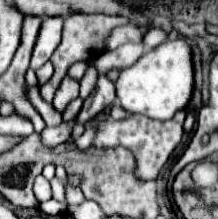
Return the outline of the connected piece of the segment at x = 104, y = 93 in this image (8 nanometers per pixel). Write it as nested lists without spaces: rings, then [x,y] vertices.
[[[98,74],[98,82],[96,88],[90,92],[90,96],[84,100],[84,106],[76,118],[76,122],[86,124],[88,120],[92,120],[94,116],[98,116],[100,112],[104,112],[112,102],[114,102],[116,94],[114,94],[114,84],[106,74]]]

